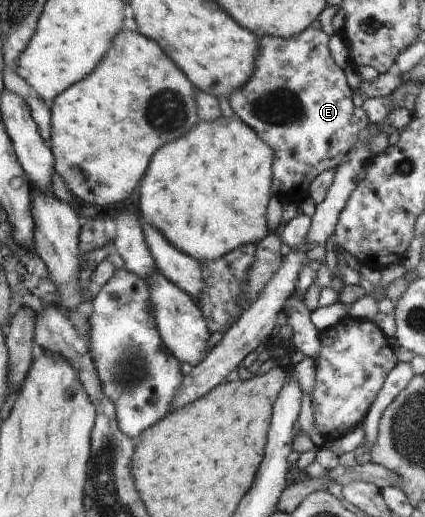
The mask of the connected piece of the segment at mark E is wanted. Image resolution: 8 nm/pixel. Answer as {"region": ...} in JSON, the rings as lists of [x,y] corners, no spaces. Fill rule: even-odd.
{"region":[[[310,26],[302,31],[302,33],[298,33],[296,37],[279,38],[276,36],[262,36],[258,38],[258,49],[259,54],[258,57],[256,57],[256,63],[254,63],[254,73],[250,75],[250,79],[246,81],[244,87],[240,87],[240,89],[236,89],[236,91],[230,93],[229,102],[235,115],[250,127],[250,129],[253,129],[258,134],[258,137],[262,139],[266,145],[269,145],[272,150],[272,196],[275,198],[275,203],[299,203],[300,200],[308,197],[308,189],[310,183],[314,181],[314,178],[319,173],[322,173],[322,171],[326,171],[326,169],[337,167],[340,161],[344,159],[344,155],[347,155],[351,147],[356,143],[360,131],[362,131],[362,129],[367,129],[371,122],[368,119],[368,115],[364,113],[364,109],[356,107],[352,102],[353,89],[347,81],[344,70],[338,67],[336,62],[332,59],[329,50],[329,36],[323,30],[318,30]]]}

